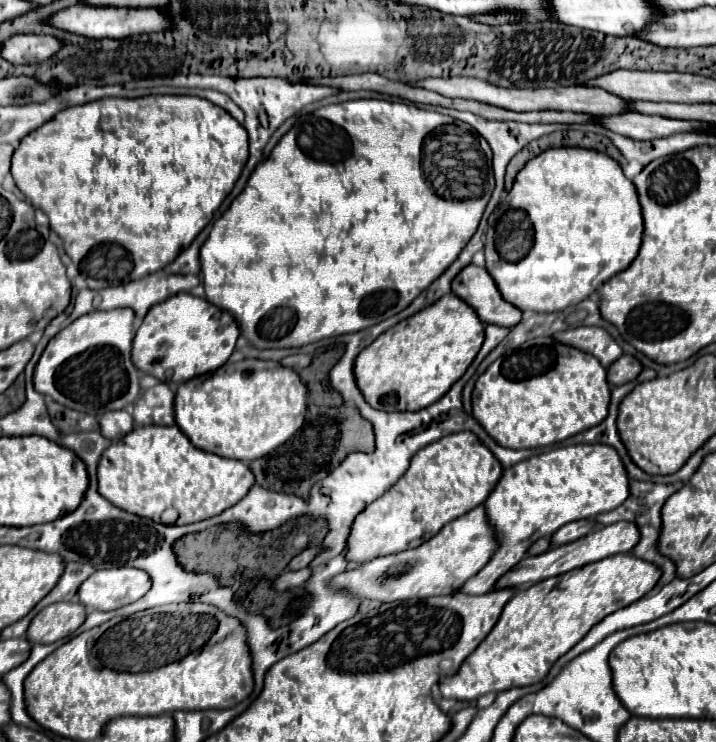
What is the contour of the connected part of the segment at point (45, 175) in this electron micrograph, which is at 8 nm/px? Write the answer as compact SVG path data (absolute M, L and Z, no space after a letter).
M148 95L148 97L138 97L138 99L104 97L104 99L96 99L96 101L60 111L52 121L44 123L40 129L28 133L20 141L20 147L12 155L10 171L12 171L12 177L18 189L30 199L30 203L48 215L52 231L56 231L62 237L64 251L70 255L72 263L84 275L86 285L90 289L106 289L108 285L126 285L130 281L138 281L150 273L156 273L164 269L164 265L170 265L184 249L188 249L194 237L212 221L214 211L232 191L246 161L248 161L248 133L228 111L224 111L218 105L212 105L208 99L202 99L202 97Z

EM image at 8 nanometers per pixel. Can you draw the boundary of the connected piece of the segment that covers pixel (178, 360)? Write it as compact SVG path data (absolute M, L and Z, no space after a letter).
M178 293L148 311L134 337L132 361L144 375L154 375L164 383L182 383L220 369L232 355L238 335L240 327L232 313L190 293Z

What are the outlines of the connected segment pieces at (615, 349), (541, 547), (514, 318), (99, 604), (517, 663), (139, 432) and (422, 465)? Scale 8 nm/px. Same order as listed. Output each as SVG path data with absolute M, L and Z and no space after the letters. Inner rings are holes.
M578 325L578 327L570 327L566 331L560 331L554 337L558 341L576 345L578 349L584 349L586 353L594 355L604 367L610 367L622 355L622 347L602 327Z
M542 537L542 539L534 541L534 545L530 545L530 549L528 549L526 555L542 555L542 553L546 553L546 551L550 551L550 549L552 549L550 537Z
M464 267L452 281L452 291L476 309L482 323L514 327L522 321L522 311L502 299L494 279L484 267Z
M132 567L100 569L78 589L80 603L88 609L112 611L142 599L152 587L148 573Z
M622 553L516 591L506 603L496 627L462 663L460 671L440 681L442 695L474 701L490 693L490 689L500 693L510 687L526 687L542 681L550 667L582 641L596 623L648 595L660 577L662 571L656 565Z
M150 425L150 427L136 427L132 433L128 433L126 437L122 437L120 441L114 441L106 451L104 457L100 459L98 465L98 491L104 499L108 499L110 503L114 503L116 507L128 511L128 513L136 513L140 517L148 517L152 521L160 521L162 513L168 507L178 509L178 525L188 525L188 523L196 523L208 517L218 515L220 511L226 511L228 507L236 505L254 485L254 475L250 471L250 467L244 461L238 459L224 459L220 455L212 455L206 453L198 447L192 445L192 441L176 427L158 427L158 425Z
M462 431L426 445L412 459L408 473L396 481L384 497L376 499L364 509L364 513L360 513L360 517L356 517L352 537L348 537L346 557L356 563L366 563L382 555L420 547L446 523L484 503L500 481L500 475L500 461L492 457L490 449L480 443L474 433Z

